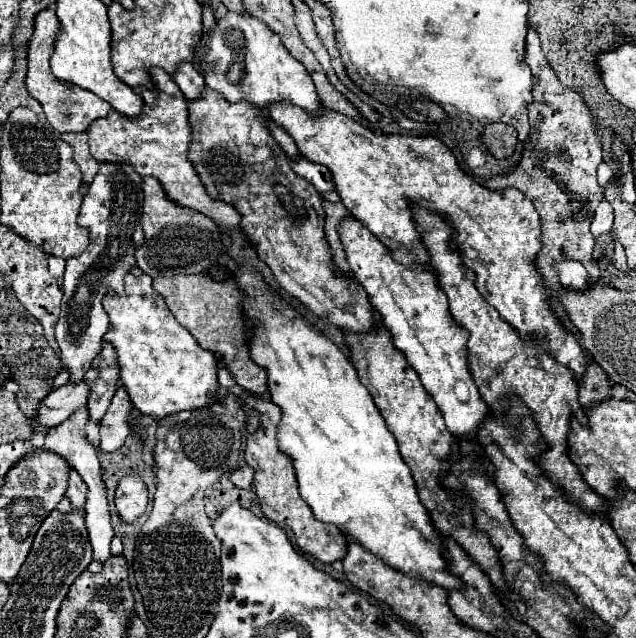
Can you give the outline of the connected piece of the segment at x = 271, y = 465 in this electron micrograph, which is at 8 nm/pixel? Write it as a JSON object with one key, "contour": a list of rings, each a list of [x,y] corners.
{"contour":[[[246,397],[246,405],[258,409],[262,413],[262,431],[254,433],[248,439],[248,445],[246,445],[246,463],[252,465],[252,469],[256,471],[254,491],[258,495],[262,513],[266,515],[268,521],[274,521],[280,527],[290,527],[294,531],[294,535],[296,535],[298,547],[304,553],[310,553],[312,557],[316,557],[322,563],[340,561],[348,551],[346,539],[342,537],[342,533],[336,527],[328,527],[328,525],[320,523],[312,515],[312,509],[304,503],[304,499],[298,493],[298,481],[296,481],[292,457],[284,455],[284,451],[278,449],[276,433],[278,433],[278,423],[282,419],[280,407],[276,407],[274,403],[256,399],[256,397]]]}

